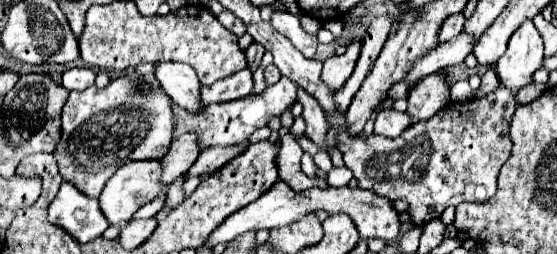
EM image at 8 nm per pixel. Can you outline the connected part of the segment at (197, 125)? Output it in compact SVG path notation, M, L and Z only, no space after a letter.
M281 78L277 84L269 86L265 92L261 94L251 94L239 100L231 100L225 104L213 104L209 106L203 114L189 114L183 108L179 108L177 104L173 104L173 118L175 118L175 132L173 132L173 140L177 140L181 134L185 132L195 132L197 134L197 144L199 148L211 148L211 146L235 146L245 142L257 128L267 126L267 122L273 116L281 116L283 110L287 106L291 106L295 102L295 90L297 84L293 84L289 78Z

